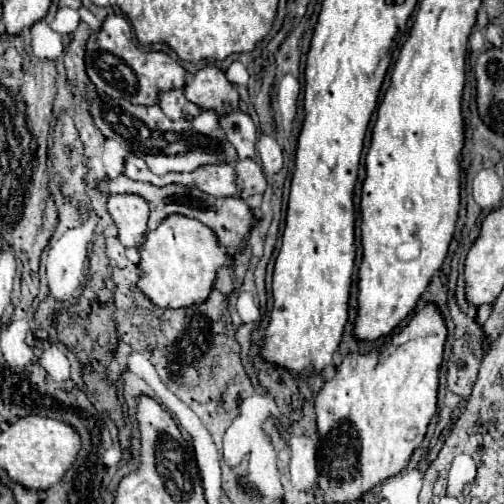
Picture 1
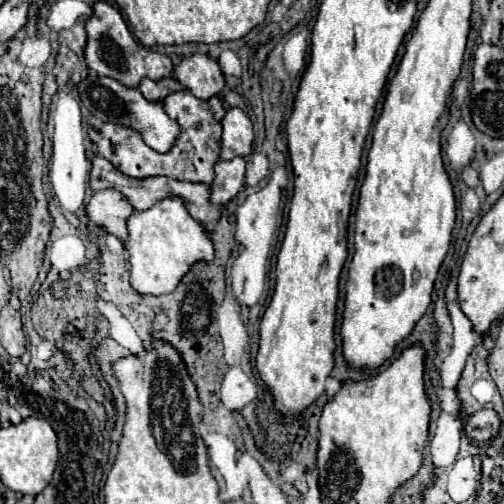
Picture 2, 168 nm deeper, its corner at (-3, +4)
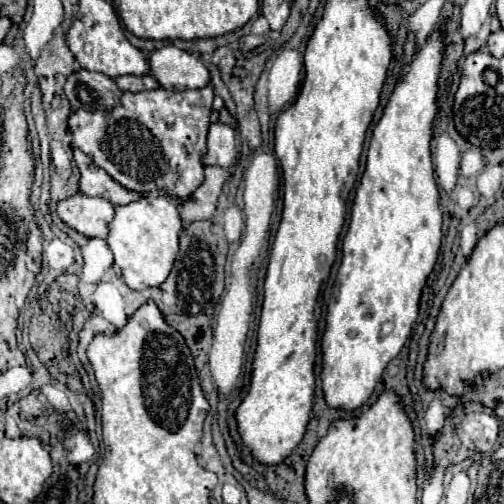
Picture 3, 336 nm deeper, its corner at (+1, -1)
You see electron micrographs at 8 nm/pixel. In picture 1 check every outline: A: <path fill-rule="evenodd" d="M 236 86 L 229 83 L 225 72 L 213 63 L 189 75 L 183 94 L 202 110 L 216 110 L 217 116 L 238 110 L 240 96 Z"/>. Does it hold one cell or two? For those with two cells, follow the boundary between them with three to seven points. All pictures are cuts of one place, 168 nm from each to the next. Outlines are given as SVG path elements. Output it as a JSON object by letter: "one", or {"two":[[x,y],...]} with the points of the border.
{"A":"one"}

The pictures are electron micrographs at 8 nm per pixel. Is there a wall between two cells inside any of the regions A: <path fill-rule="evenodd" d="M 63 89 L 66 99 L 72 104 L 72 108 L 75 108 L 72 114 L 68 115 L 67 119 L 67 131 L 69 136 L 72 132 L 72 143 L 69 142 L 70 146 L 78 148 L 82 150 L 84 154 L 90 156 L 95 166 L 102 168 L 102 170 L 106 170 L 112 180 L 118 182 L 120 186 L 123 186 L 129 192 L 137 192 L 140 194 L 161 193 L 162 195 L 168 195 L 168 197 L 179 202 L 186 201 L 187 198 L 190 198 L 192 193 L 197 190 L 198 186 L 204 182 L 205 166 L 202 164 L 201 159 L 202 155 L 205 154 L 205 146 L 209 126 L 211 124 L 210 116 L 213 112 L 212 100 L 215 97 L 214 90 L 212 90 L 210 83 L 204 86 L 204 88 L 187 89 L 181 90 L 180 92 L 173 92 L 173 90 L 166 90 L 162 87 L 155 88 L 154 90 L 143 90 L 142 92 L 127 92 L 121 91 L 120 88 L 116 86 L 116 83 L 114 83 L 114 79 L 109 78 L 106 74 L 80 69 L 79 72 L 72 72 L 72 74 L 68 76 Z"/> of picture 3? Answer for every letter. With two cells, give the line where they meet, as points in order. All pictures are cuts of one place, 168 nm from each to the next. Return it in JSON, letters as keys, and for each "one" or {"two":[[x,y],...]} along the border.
{"A":{"two":[[122,91],[117,104],[113,108],[75,109]]}}

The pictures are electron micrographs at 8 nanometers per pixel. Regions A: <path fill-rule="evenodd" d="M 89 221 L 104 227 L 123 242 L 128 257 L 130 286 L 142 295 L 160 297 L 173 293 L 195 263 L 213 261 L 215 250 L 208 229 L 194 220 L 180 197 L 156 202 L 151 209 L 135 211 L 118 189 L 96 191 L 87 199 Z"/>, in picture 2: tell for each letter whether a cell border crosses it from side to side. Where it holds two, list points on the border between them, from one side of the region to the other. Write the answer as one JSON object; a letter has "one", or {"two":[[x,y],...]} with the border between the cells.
{"A":{"two":[[135,212],[127,219],[127,239],[123,242]]}}

